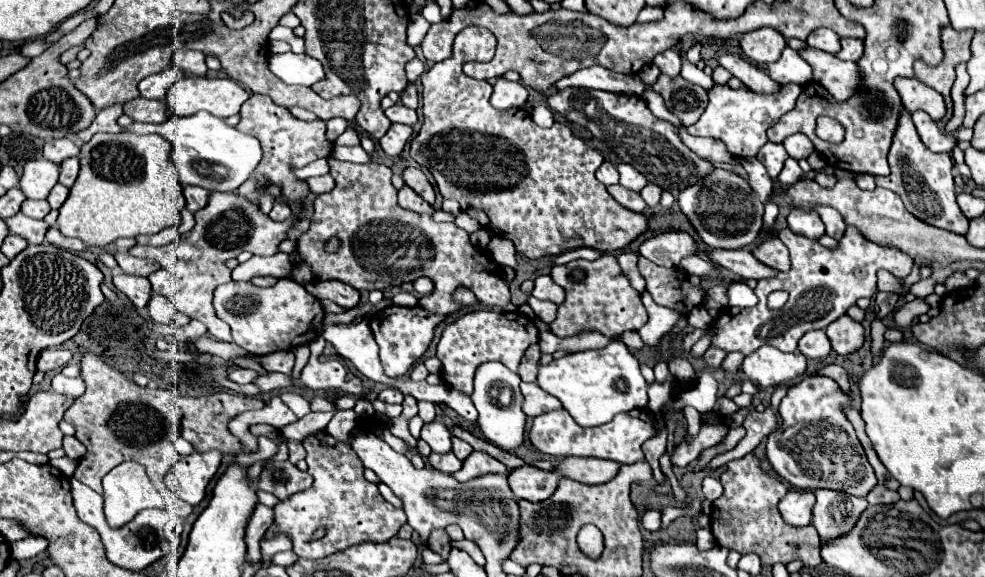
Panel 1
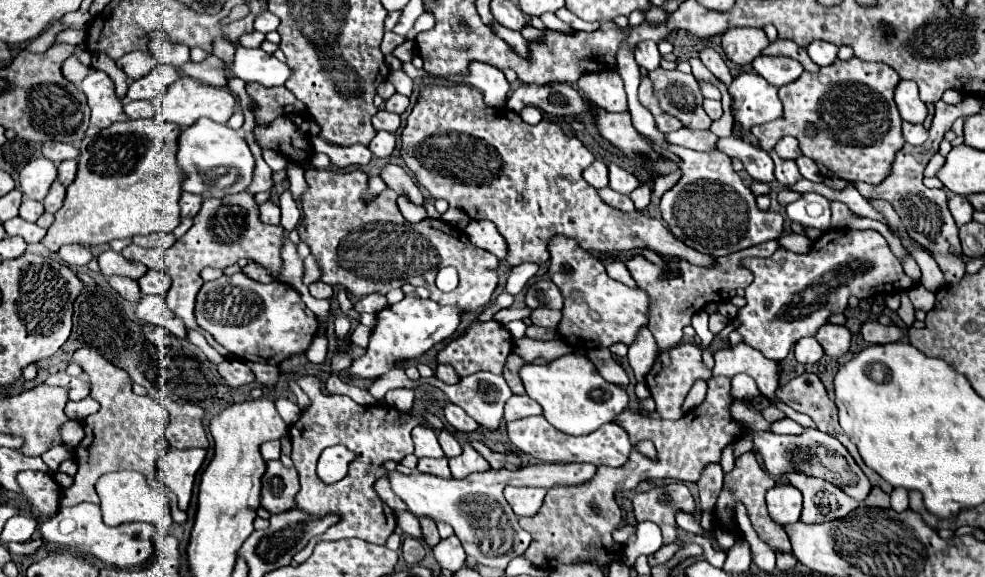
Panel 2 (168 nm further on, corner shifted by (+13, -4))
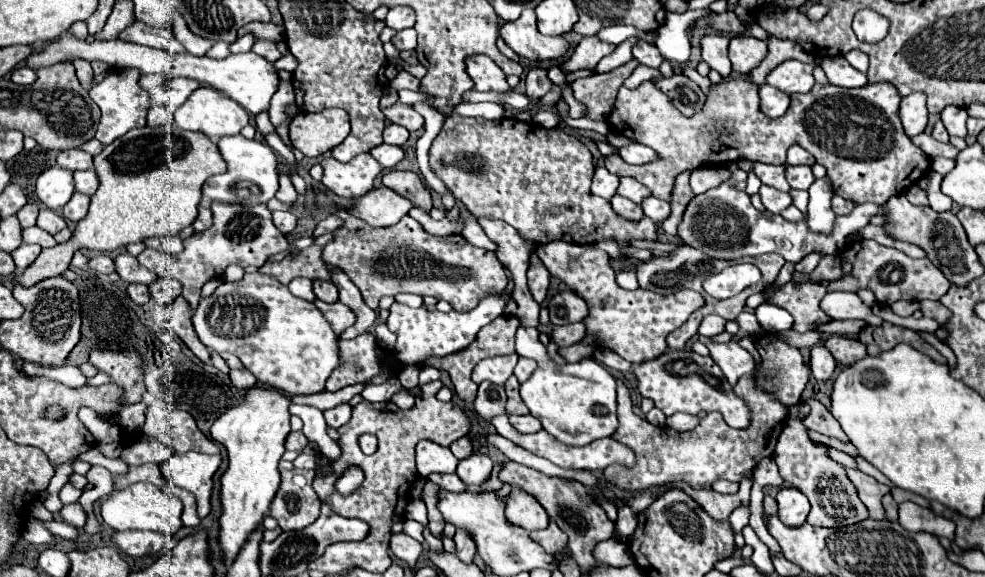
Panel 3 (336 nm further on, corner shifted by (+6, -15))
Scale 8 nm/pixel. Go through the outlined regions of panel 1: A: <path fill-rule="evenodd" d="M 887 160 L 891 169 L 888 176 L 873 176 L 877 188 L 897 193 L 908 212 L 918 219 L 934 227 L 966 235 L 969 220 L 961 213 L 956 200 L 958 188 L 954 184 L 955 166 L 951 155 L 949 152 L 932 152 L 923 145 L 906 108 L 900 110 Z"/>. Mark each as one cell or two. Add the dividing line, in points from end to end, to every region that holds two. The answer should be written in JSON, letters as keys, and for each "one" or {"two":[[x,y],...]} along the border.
{"A":"one"}

